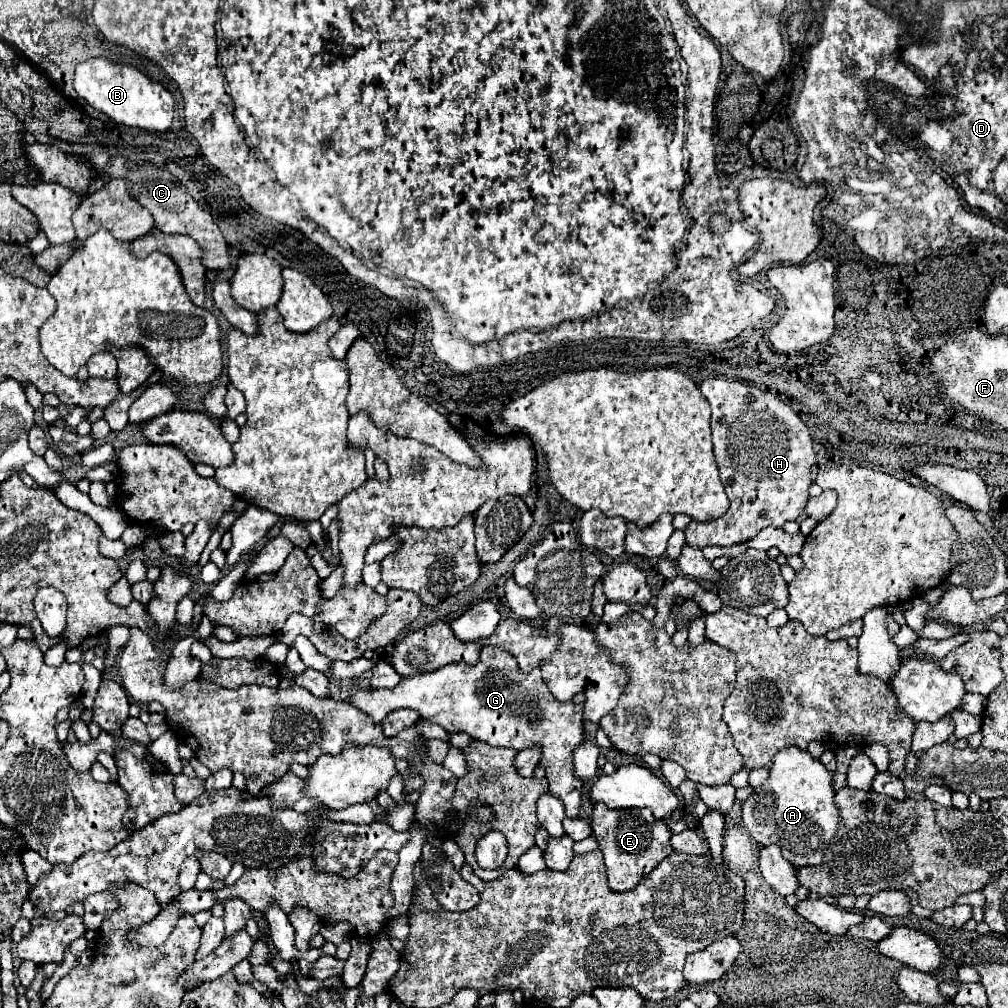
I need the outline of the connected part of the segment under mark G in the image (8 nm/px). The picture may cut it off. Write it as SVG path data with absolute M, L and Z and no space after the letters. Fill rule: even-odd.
M483 647L481 649L481 657L477 665L465 665L465 663L457 663L457 665L445 665L433 673L421 673L415 677L403 677L401 683L393 689L369 689L369 691L357 691L355 695L351 695L351 705L355 705L357 709L365 711L371 719L383 721L385 715L389 715L395 709L413 709L421 715L421 719L431 721L441 725L447 733L467 733L473 739L479 739L491 747L509 747L515 751L523 751L527 747L541 747L541 759L539 765L545 769L545 777L549 781L549 791L553 795L557 795L563 805L565 805L565 813L567 817L577 817L579 813L579 805L581 805L581 791L583 791L583 783L581 779L575 781L575 769L573 769L573 751L585 741L585 729L583 729L583 703L585 703L585 695L579 693L575 695L571 701L557 701L551 691L547 689L547 685L541 679L541 671L533 669L531 673L521 673L517 659L501 649L501 647ZM523 703L529 703L533 707L523 709Z

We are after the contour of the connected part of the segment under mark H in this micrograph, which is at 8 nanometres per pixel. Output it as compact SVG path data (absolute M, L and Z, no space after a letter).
M731 379L701 381L699 389L711 403L711 411L713 411L711 413L713 447L715 447L715 459L719 465L721 481L729 497L729 511L723 517L713 521L693 521L689 529L685 531L687 545L697 549L703 549L707 545L731 547L731 545L753 539L761 529L769 525L783 527L785 521L797 521L797 517L801 515L809 499L809 487L813 483L811 467L815 465L815 459L817 459L809 427L787 403L783 403L781 399L777 399L765 389L751 387L747 383L731 381Z

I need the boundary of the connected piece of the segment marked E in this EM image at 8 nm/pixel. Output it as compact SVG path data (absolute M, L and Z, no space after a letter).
M601 803L601 805L595 805L593 809L591 827L593 827L593 835L597 837L599 849L605 855L607 879L613 891L629 891L637 887L637 883L647 873L651 873L667 855L673 853L673 847L669 843L671 829L665 825L665 821L655 819L653 811L649 809L609 811Z

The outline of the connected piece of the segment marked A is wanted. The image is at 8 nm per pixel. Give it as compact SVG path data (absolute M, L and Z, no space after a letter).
M795 745L781 749L773 757L773 763L769 767L769 779L743 801L743 807L741 807L743 825L747 827L747 831L753 835L753 839L759 845L779 845L783 857L795 867L821 865L825 849L829 849L829 843L841 823L839 811L833 803L835 791L831 787L831 777L833 775L825 769L825 765L819 759L813 759L809 751L801 751Z

